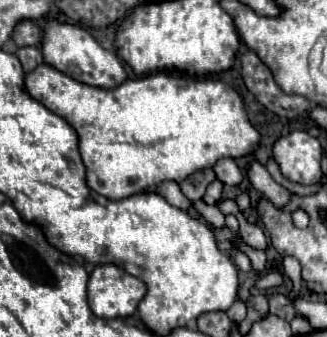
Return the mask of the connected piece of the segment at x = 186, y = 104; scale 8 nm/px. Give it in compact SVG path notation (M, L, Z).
M43 63L25 75L27 93L51 109L65 115L65 121L77 131L79 153L85 165L87 187L107 199L125 199L137 191L153 189L171 179L181 183L201 169L213 167L219 159L249 157L261 143L259 131L251 125L241 95L219 79L183 79L167 73L155 73L139 79L127 79L117 89L99 89L79 83L55 67Z

